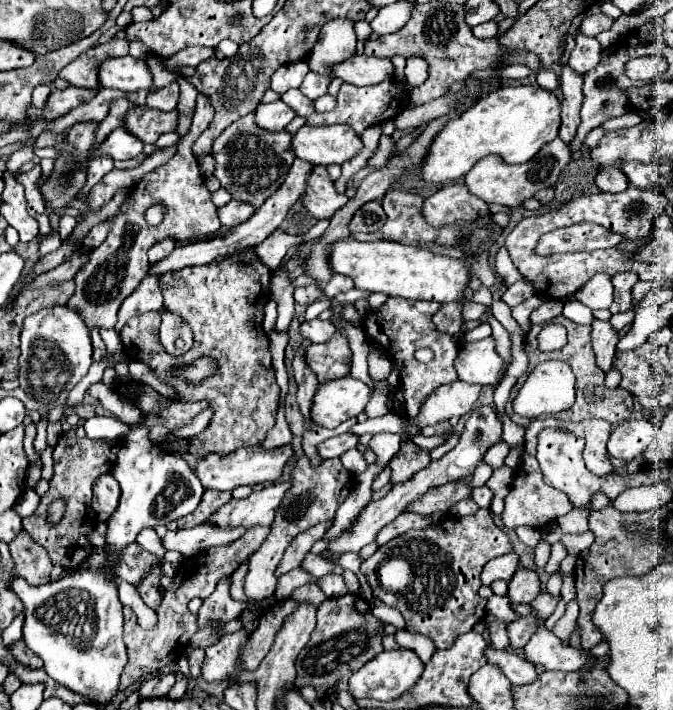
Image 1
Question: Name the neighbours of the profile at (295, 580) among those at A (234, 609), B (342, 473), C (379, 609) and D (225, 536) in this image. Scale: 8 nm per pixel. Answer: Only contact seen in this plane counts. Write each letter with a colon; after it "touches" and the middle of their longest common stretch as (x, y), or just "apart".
A: apart
B: touches (275, 587)
C: apart
D: apart

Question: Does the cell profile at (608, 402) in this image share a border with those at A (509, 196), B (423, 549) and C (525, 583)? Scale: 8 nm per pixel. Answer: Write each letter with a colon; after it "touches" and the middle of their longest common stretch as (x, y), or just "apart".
A: apart
B: apart
C: apart

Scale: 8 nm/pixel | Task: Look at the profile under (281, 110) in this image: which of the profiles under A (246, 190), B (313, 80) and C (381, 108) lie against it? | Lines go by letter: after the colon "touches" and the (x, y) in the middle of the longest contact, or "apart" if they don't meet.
A: touches (263, 127)
B: apart
C: touches (289, 106)

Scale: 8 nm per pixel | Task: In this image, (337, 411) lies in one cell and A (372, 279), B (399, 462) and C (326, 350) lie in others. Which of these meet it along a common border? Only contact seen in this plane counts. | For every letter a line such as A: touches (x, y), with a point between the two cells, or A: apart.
A: apart
B: apart
C: touches (334, 378)

